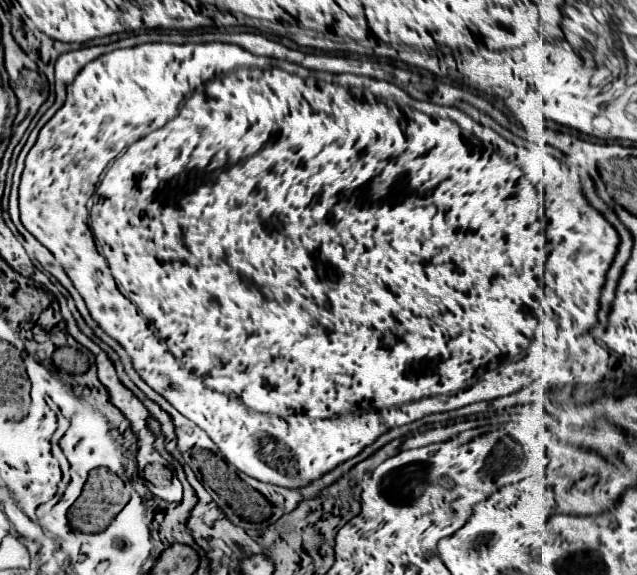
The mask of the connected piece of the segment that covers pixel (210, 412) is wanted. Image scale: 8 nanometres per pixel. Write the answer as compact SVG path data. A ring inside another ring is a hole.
M221 42L141 44L133 48L107 52L105 56L99 56L97 60L81 68L81 74L77 74L77 80L73 80L73 84L69 86L65 104L41 128L35 146L27 154L25 170L21 174L21 186L19 186L19 212L23 226L55 256L55 260L61 264L65 274L71 278L73 286L83 296L93 320L103 328L105 334L115 338L131 356L133 368L137 370L137 374L145 384L149 384L157 394L161 394L173 408L185 414L191 422L203 428L209 434L209 438L217 444L217 448L223 452L223 456L247 476L273 482L277 486L289 486L289 488L305 486L311 480L325 474L327 470L345 462L347 458L357 456L367 444L371 444L389 428L415 422L433 412L447 412L473 402L499 398L499 396L489 396L491 390L489 386L493 382L489 380L489 374L499 372L503 364L513 362L521 352L525 352L531 344L533 334L535 334L533 338L533 348L535 348L535 340L539 340L537 336L551 336L551 332L557 332L557 336L561 334L561 340L567 340L567 338L577 338L579 334L589 330L575 326L593 326L593 324L575 324L575 320L597 322L599 294L619 244L619 236L615 228L595 208L589 206L589 202L583 198L579 190L579 182L573 180L569 168L563 162L551 156L549 146L525 148L525 160L521 160L521 168L525 168L525 174L535 182L537 192L533 192L533 184L513 162L513 158L521 154L519 148L515 144L509 144L495 132L491 132L493 142L483 142L477 136L477 128L483 130L481 124L473 122L461 110L441 108L429 102L413 100L401 88L385 80L375 80L355 74L313 72L313 70L303 70L289 62L283 62L281 66L279 60L253 56L251 52L245 52L235 44L221 44ZM177 100L183 100L183 104L179 106L179 114L177 114ZM453 116L465 116L467 124L465 126L459 124L457 120L453 120ZM123 148L127 148L127 152L111 164L111 168L99 182L99 176L103 174L107 164ZM499 152L503 152L503 158L499 160L501 164L495 174L477 170L477 166L473 164L473 160L483 160L481 156L499 156ZM557 182L559 186L563 184L563 198L561 198L561 206L557 206L547 192L545 200L547 200L549 226L545 230L545 212L541 212L543 194L549 184L557 184ZM91 196L93 196L93 208L89 220L87 202ZM545 238L551 244L551 254L545 252ZM529 272L531 276L533 272L541 272L541 278L545 278L545 298L537 308L537 316L521 296L523 278L525 276L529 278ZM223 392L237 394L243 400L243 404L233 404L233 394L223 394ZM295 414L305 414L311 420L273 420Z

